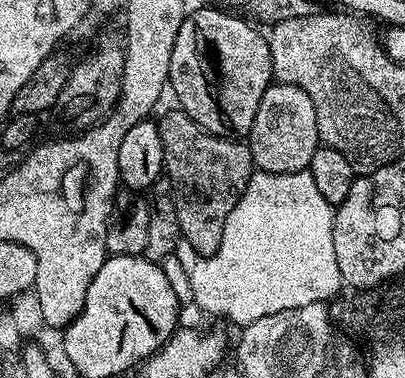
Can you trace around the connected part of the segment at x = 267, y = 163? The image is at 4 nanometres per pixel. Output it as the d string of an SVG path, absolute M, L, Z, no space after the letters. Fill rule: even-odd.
M273 82L265 94L261 94L261 102L257 102L257 118L253 118L245 143L260 172L293 174L308 171L313 154L321 147L313 100L297 86Z

